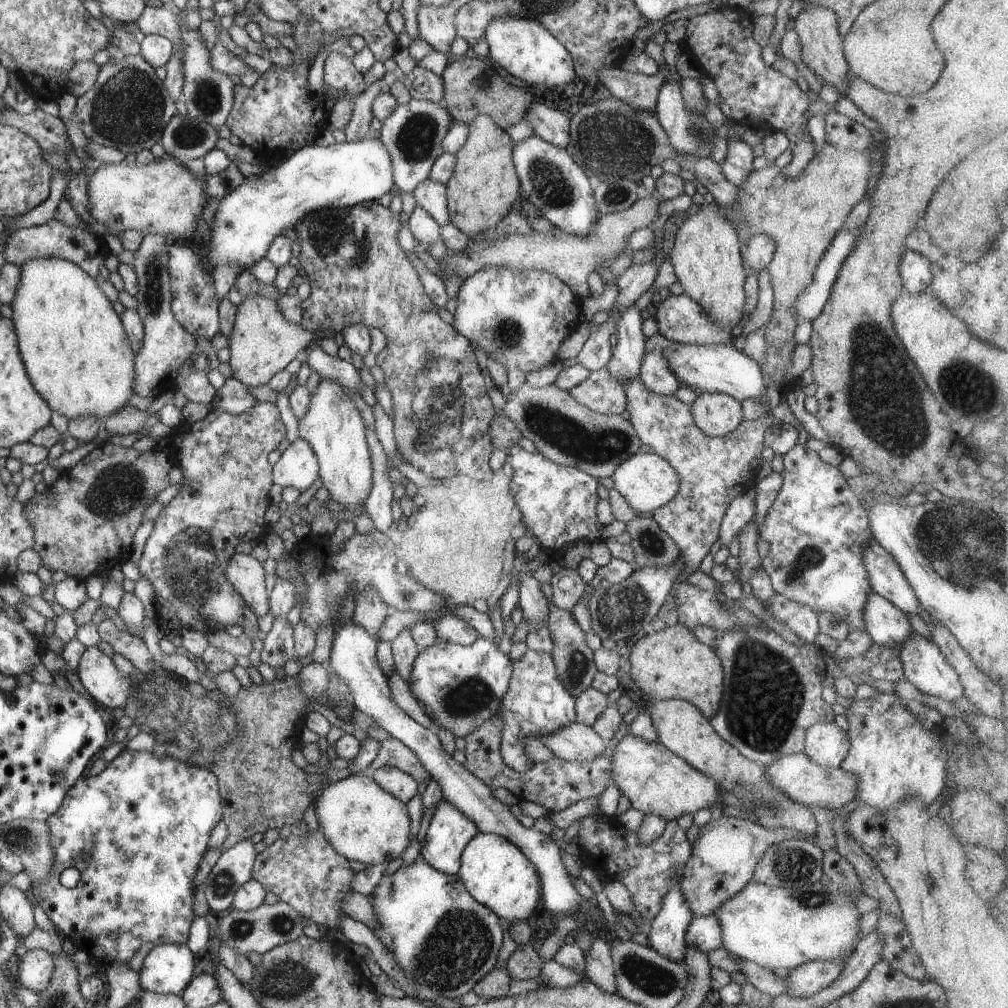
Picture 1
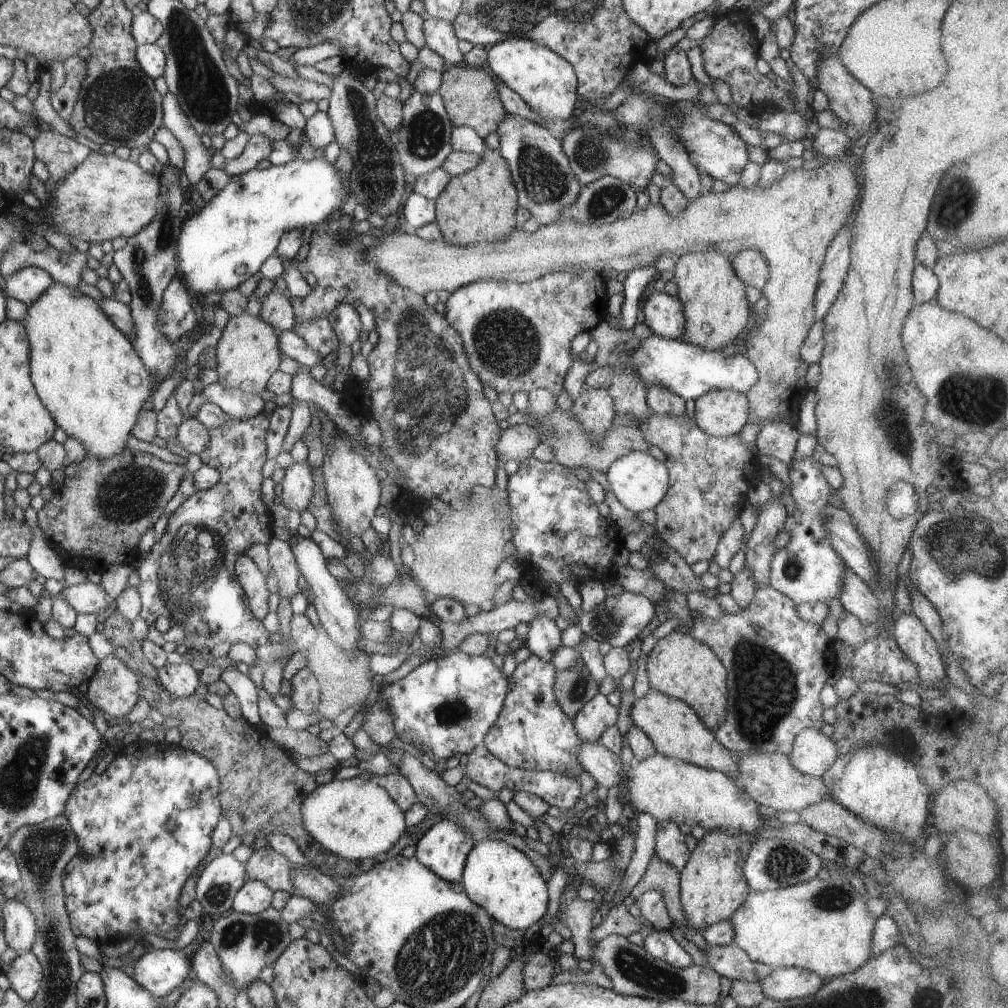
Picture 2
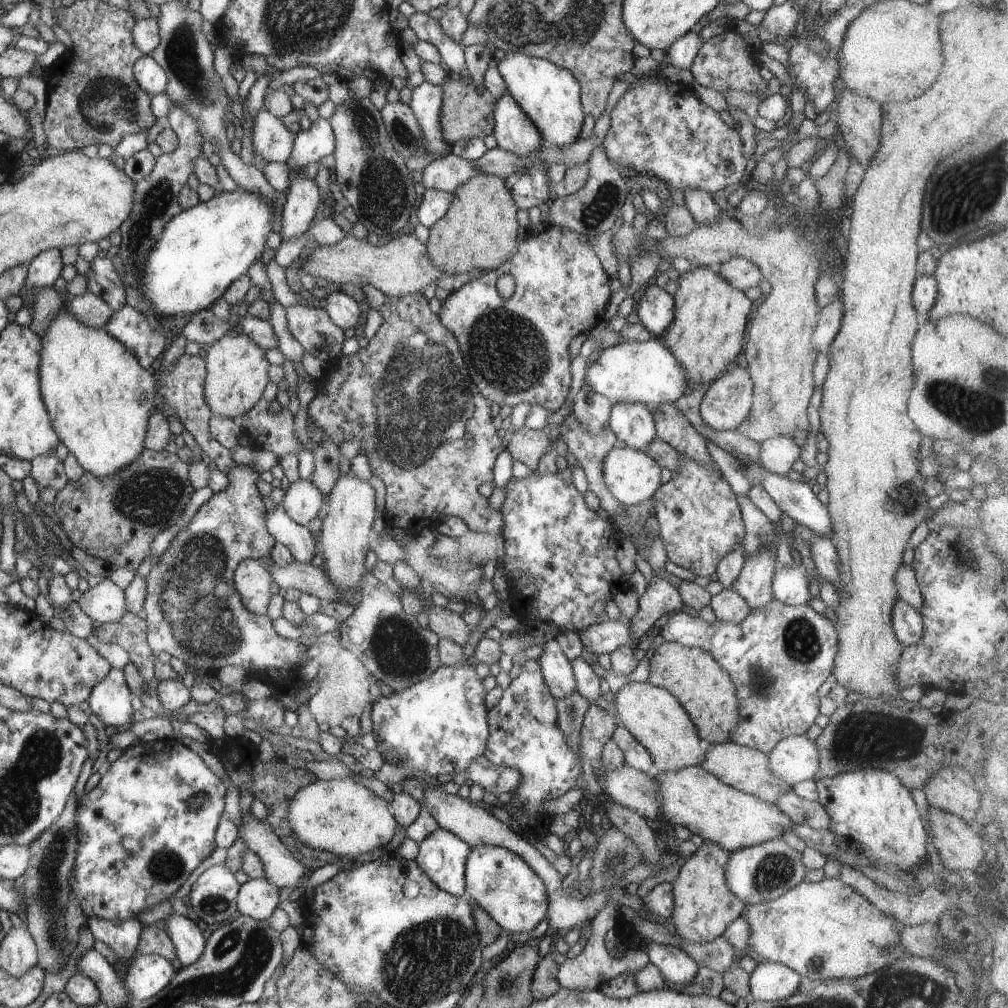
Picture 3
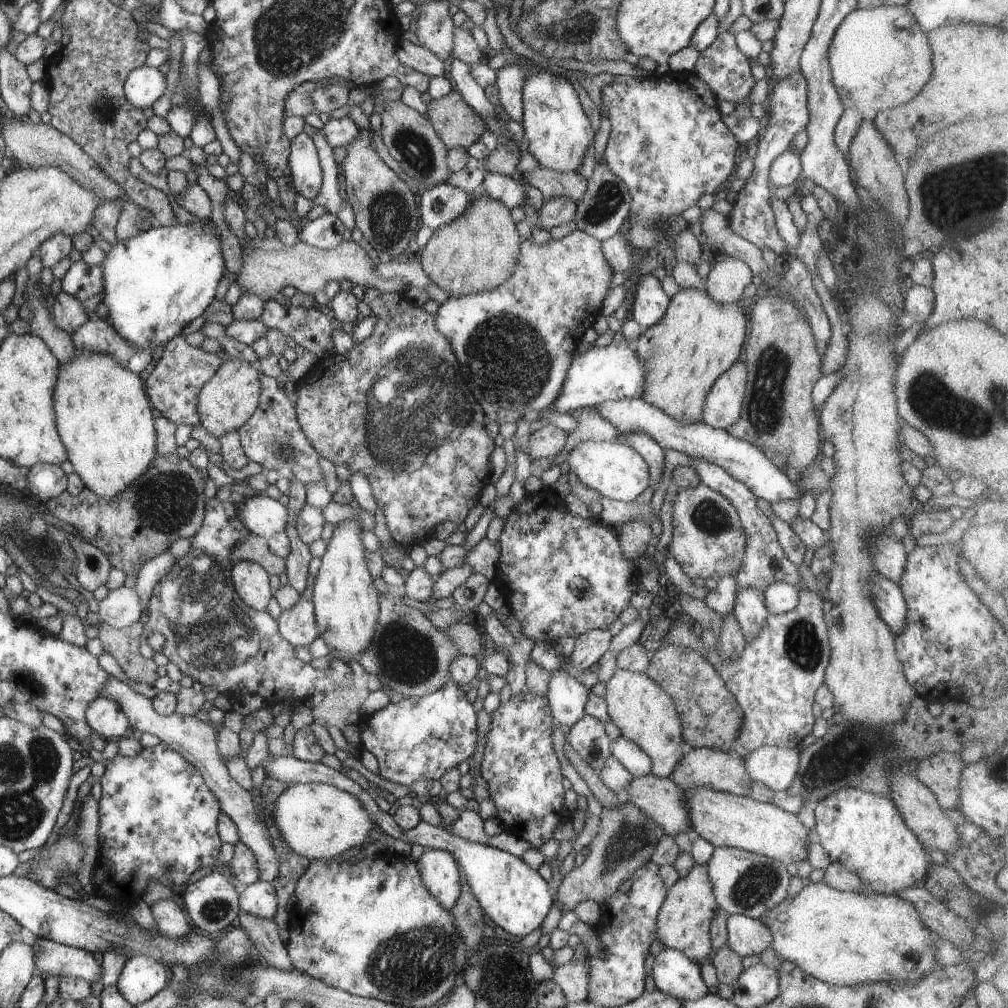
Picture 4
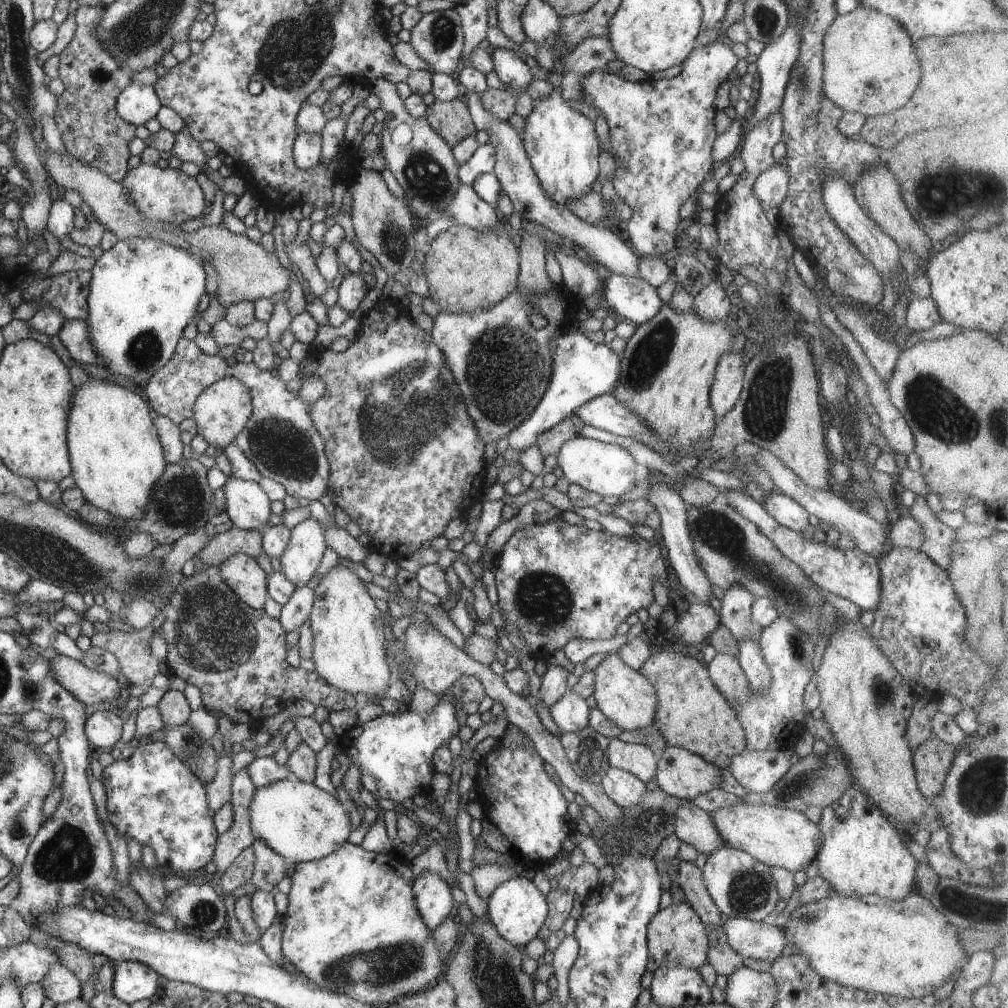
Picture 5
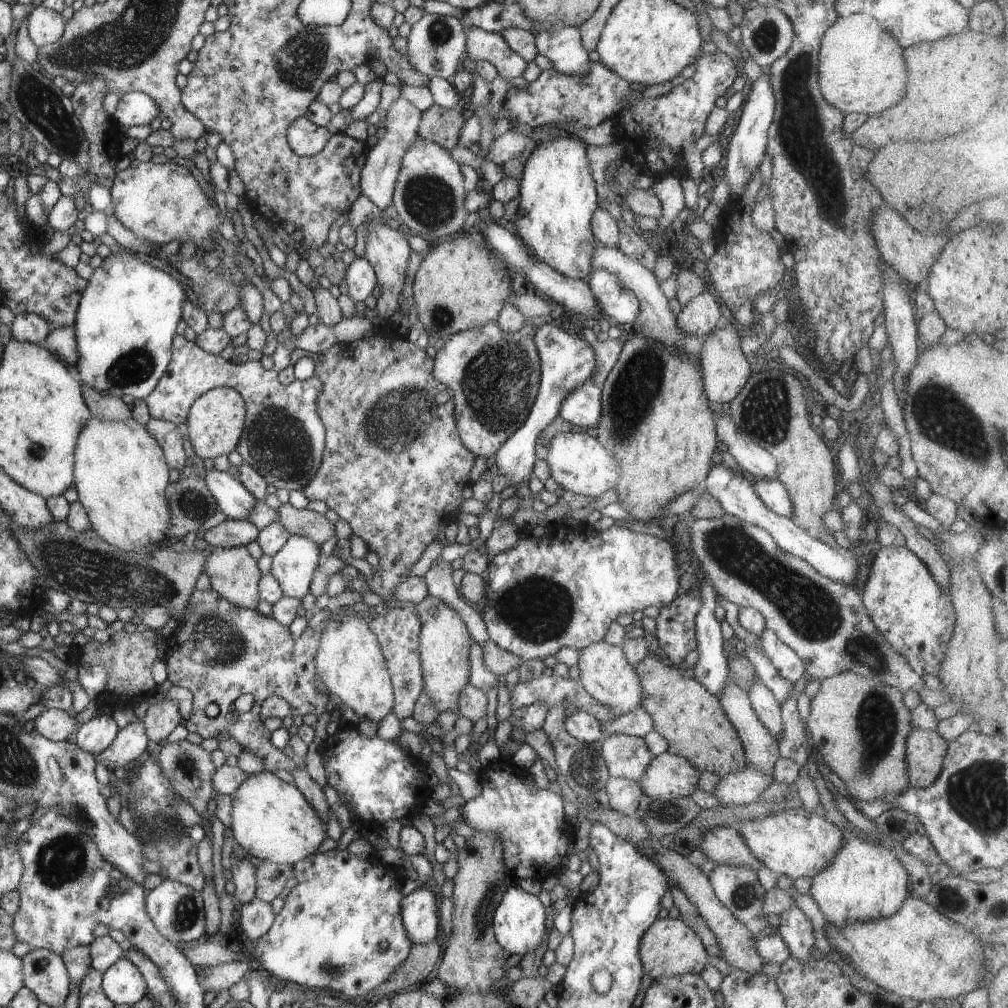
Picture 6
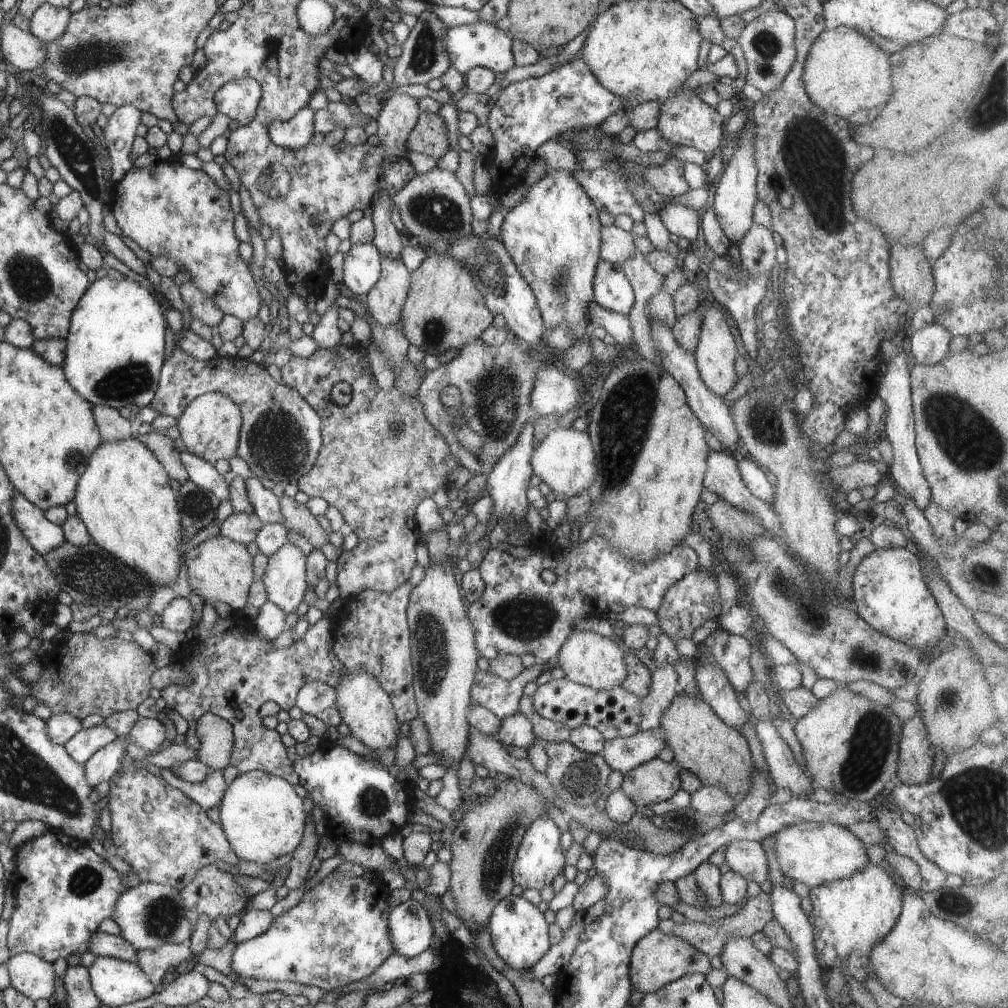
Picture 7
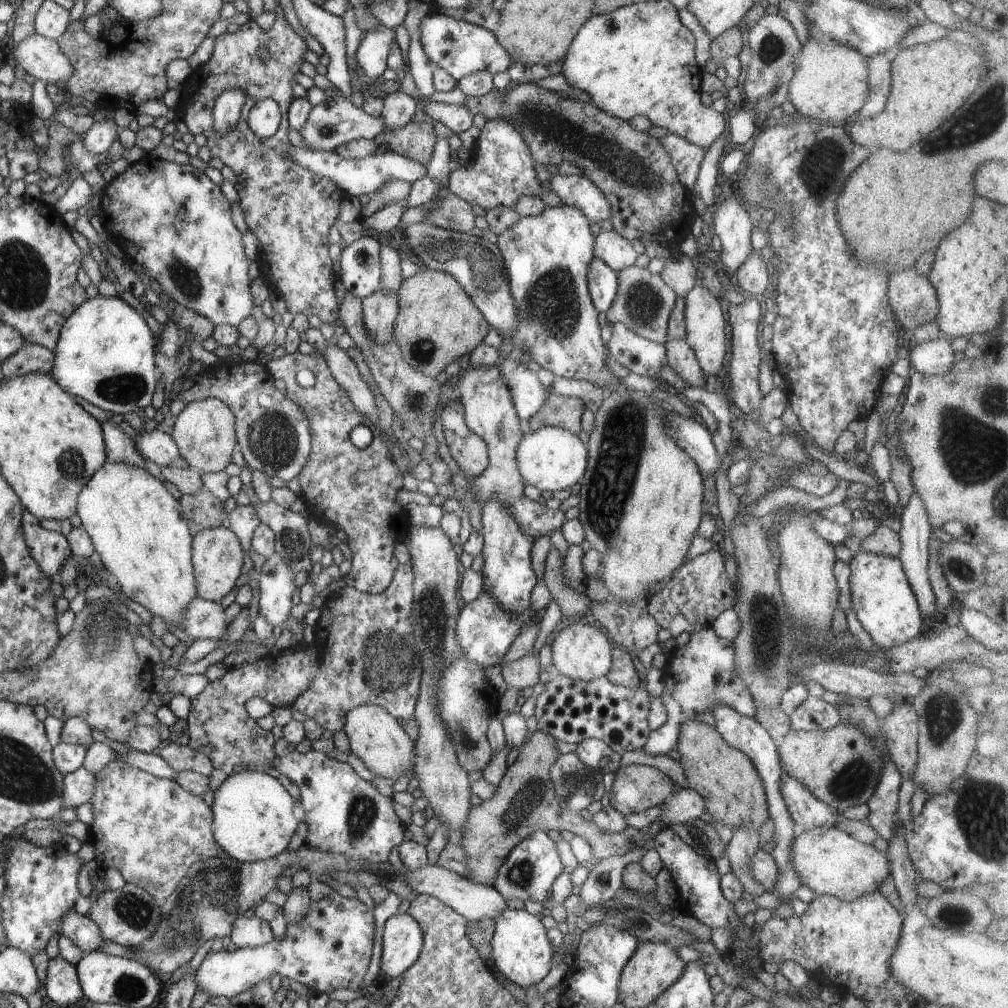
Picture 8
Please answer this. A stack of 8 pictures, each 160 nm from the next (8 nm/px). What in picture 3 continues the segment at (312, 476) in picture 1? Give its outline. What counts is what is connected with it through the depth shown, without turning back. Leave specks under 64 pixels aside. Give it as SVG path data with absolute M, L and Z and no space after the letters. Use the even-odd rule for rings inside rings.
M305 480L290 484L282 504L290 518L300 526L306 527L312 518L318 516L322 508L323 487Z

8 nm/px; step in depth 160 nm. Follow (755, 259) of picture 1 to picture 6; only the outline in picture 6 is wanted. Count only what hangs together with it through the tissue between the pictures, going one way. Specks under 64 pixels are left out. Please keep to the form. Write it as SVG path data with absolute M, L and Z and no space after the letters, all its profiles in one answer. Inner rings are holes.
M708 289L693 298L675 315L679 329L688 336L702 337L711 333L723 321L718 300Z

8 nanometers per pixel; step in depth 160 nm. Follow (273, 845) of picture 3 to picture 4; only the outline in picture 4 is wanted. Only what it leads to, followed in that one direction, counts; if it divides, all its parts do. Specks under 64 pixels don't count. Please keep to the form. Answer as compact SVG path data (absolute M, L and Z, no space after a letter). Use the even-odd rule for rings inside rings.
M113 675L110 681L99 690L99 697L108 697L116 700L124 710L132 728L140 732L150 732L152 736L160 738L173 751L178 751L184 758L188 758L192 766L195 766L204 778L206 786L215 794L220 803L221 812L228 815L228 818L236 825L239 840L242 841L257 858L259 880L271 883L280 872L280 863L277 852L272 844L272 838L267 830L264 830L257 810L254 808L252 795L240 784L236 783L232 773L223 761L217 749L217 732L212 725L198 719L196 715L182 716L178 713L162 716L152 706L151 700L144 695L134 692L126 683Z

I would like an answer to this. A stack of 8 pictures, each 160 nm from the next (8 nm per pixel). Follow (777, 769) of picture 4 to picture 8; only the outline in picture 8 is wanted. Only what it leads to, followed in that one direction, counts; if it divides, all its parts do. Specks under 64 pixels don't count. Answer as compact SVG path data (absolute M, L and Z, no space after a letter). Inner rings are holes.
M684 787L660 805L660 810L662 812L657 820L660 820L665 827L686 824L700 819L706 812L706 800L698 792Z

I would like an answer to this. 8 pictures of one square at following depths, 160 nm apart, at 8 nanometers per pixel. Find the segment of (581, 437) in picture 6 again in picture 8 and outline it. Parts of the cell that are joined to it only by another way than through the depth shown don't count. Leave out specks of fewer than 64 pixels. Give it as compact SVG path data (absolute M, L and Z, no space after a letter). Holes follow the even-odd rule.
M548 426L522 436L516 450L516 459L518 472L525 484L554 493L568 490L581 482L588 466L588 450L578 435L559 427Z

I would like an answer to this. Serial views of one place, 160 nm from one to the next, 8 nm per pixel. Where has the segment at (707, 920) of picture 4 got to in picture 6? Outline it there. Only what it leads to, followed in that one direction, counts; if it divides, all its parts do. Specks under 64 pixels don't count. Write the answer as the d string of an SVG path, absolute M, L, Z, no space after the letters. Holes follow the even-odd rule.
M656 919L640 941L640 960L644 972L652 979L682 976L688 973L700 974L709 964L709 954L700 937L682 919Z

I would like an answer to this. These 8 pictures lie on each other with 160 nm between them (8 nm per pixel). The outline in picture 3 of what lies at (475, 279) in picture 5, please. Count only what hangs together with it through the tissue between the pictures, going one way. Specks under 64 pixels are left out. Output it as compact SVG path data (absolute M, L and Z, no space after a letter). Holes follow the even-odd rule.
M484 173L462 183L452 194L448 212L429 228L428 258L450 276L496 270L516 252L522 235L511 190L503 178Z

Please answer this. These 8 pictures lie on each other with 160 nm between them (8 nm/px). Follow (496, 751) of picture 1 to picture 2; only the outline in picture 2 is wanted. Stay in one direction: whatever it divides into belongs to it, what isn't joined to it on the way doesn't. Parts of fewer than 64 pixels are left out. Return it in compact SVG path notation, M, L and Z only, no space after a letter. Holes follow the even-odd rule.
M483 744L476 746L468 755L469 761L466 764L465 772L466 780L474 781L496 794L500 793L502 788L508 788L515 793L526 791L543 798L550 806L558 806L562 810L574 807L574 804L580 799L581 781L576 780L576 778L565 777L552 771L531 771L530 769L508 766L492 756L492 753Z

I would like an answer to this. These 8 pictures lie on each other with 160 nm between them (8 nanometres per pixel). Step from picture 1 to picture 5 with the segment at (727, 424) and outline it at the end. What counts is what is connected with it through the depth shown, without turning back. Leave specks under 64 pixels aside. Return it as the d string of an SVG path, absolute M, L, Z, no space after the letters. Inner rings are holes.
M724 353L718 361L709 401L715 416L724 416L734 408L743 389L745 364L740 353Z

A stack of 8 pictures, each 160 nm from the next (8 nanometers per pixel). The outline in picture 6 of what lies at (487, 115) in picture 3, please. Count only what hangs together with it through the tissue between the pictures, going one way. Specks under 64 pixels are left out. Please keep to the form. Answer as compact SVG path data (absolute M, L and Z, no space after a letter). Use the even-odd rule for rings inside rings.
M432 105L421 114L417 138L437 144L445 151L451 151L459 144L464 117L464 111L459 106L447 109Z

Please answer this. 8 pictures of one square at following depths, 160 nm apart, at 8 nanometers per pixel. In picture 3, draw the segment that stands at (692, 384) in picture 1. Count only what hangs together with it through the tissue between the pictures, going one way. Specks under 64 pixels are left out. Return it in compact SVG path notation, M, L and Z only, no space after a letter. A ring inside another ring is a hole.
M656 336L647 341L622 341L614 347L602 349L599 357L588 365L585 384L594 392L609 398L614 404L641 402L651 407L675 401L686 394L689 385L683 367L679 365L669 348Z

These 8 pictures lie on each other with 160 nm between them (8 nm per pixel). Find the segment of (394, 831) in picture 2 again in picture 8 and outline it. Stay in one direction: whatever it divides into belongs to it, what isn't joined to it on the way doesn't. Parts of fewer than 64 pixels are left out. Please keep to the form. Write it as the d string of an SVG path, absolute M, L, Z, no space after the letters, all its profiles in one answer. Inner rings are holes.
M241 771L228 775L215 792L211 807L214 818L214 837L228 857L242 863L275 858L288 848L299 824L293 814L295 799L284 784L270 774Z

